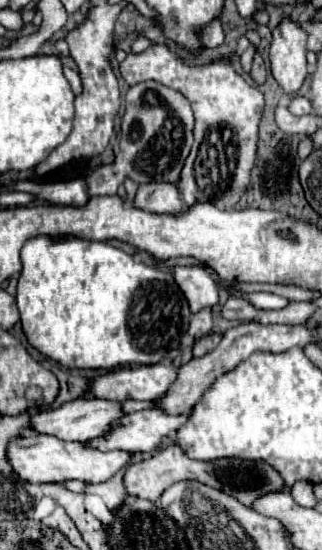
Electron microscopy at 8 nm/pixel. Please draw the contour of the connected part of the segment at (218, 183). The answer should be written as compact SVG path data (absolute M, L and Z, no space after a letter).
M154 44L142 54L128 54L126 60L120 64L120 70L122 78L130 86L154 80L178 90L180 94L184 94L194 110L194 146L178 182L182 202L186 206L210 202L222 210L234 208L248 188L250 170L256 158L258 122L264 108L262 92L256 86L250 86L224 60L208 66L188 66L162 44Z

